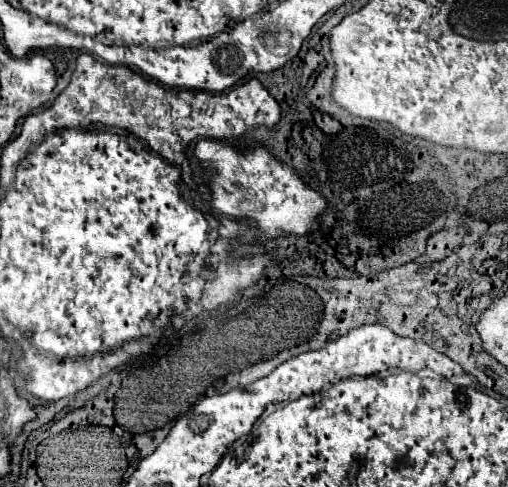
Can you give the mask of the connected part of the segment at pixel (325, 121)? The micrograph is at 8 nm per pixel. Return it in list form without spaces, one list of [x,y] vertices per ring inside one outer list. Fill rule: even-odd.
[[[313,112],[313,116],[315,116],[315,124],[325,132],[325,134],[337,134],[343,126],[335,120],[335,118],[331,118],[329,114],[321,114],[321,112]]]

